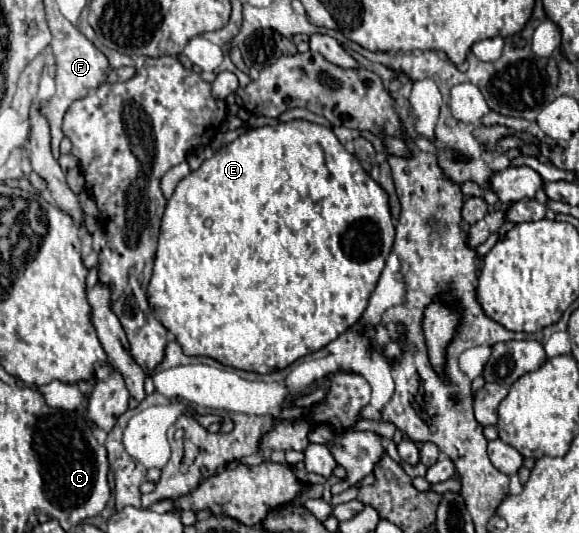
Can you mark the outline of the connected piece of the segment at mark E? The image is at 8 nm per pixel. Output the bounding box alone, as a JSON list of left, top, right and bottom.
[147,120,395,374]

